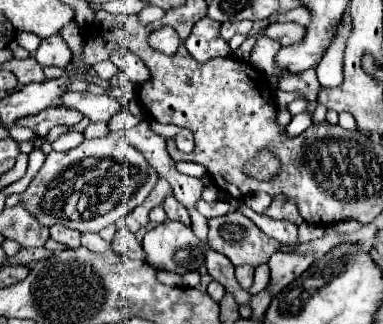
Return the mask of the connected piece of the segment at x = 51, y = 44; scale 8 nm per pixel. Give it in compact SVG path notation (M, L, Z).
M60 34L50 36L40 42L38 50L34 52L34 58L38 60L40 66L58 66L64 68L72 60L72 52L64 38Z

